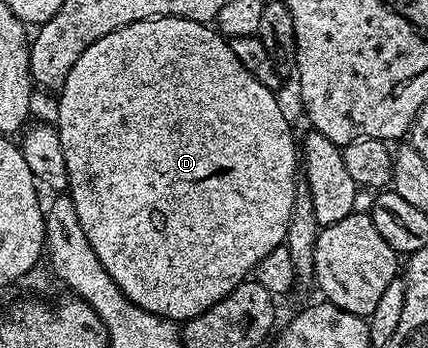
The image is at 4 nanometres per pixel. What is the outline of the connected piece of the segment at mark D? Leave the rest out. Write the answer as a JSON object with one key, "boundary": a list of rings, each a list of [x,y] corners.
{"boundary":[[[176,16],[142,20],[121,30],[113,30],[113,34],[97,38],[97,42],[93,42],[93,46],[89,46],[89,50],[85,50],[77,62],[73,62],[69,78],[65,78],[57,92],[57,127],[61,154],[65,154],[67,192],[94,254],[97,254],[113,282],[124,292],[125,298],[141,310],[172,322],[191,320],[209,310],[209,306],[221,302],[221,298],[225,298],[254,273],[265,254],[286,241],[297,179],[297,140],[291,137],[291,124],[275,95],[272,89],[261,86],[261,82],[257,82],[257,78],[245,70],[237,54],[233,54],[230,43],[211,24]]]}

